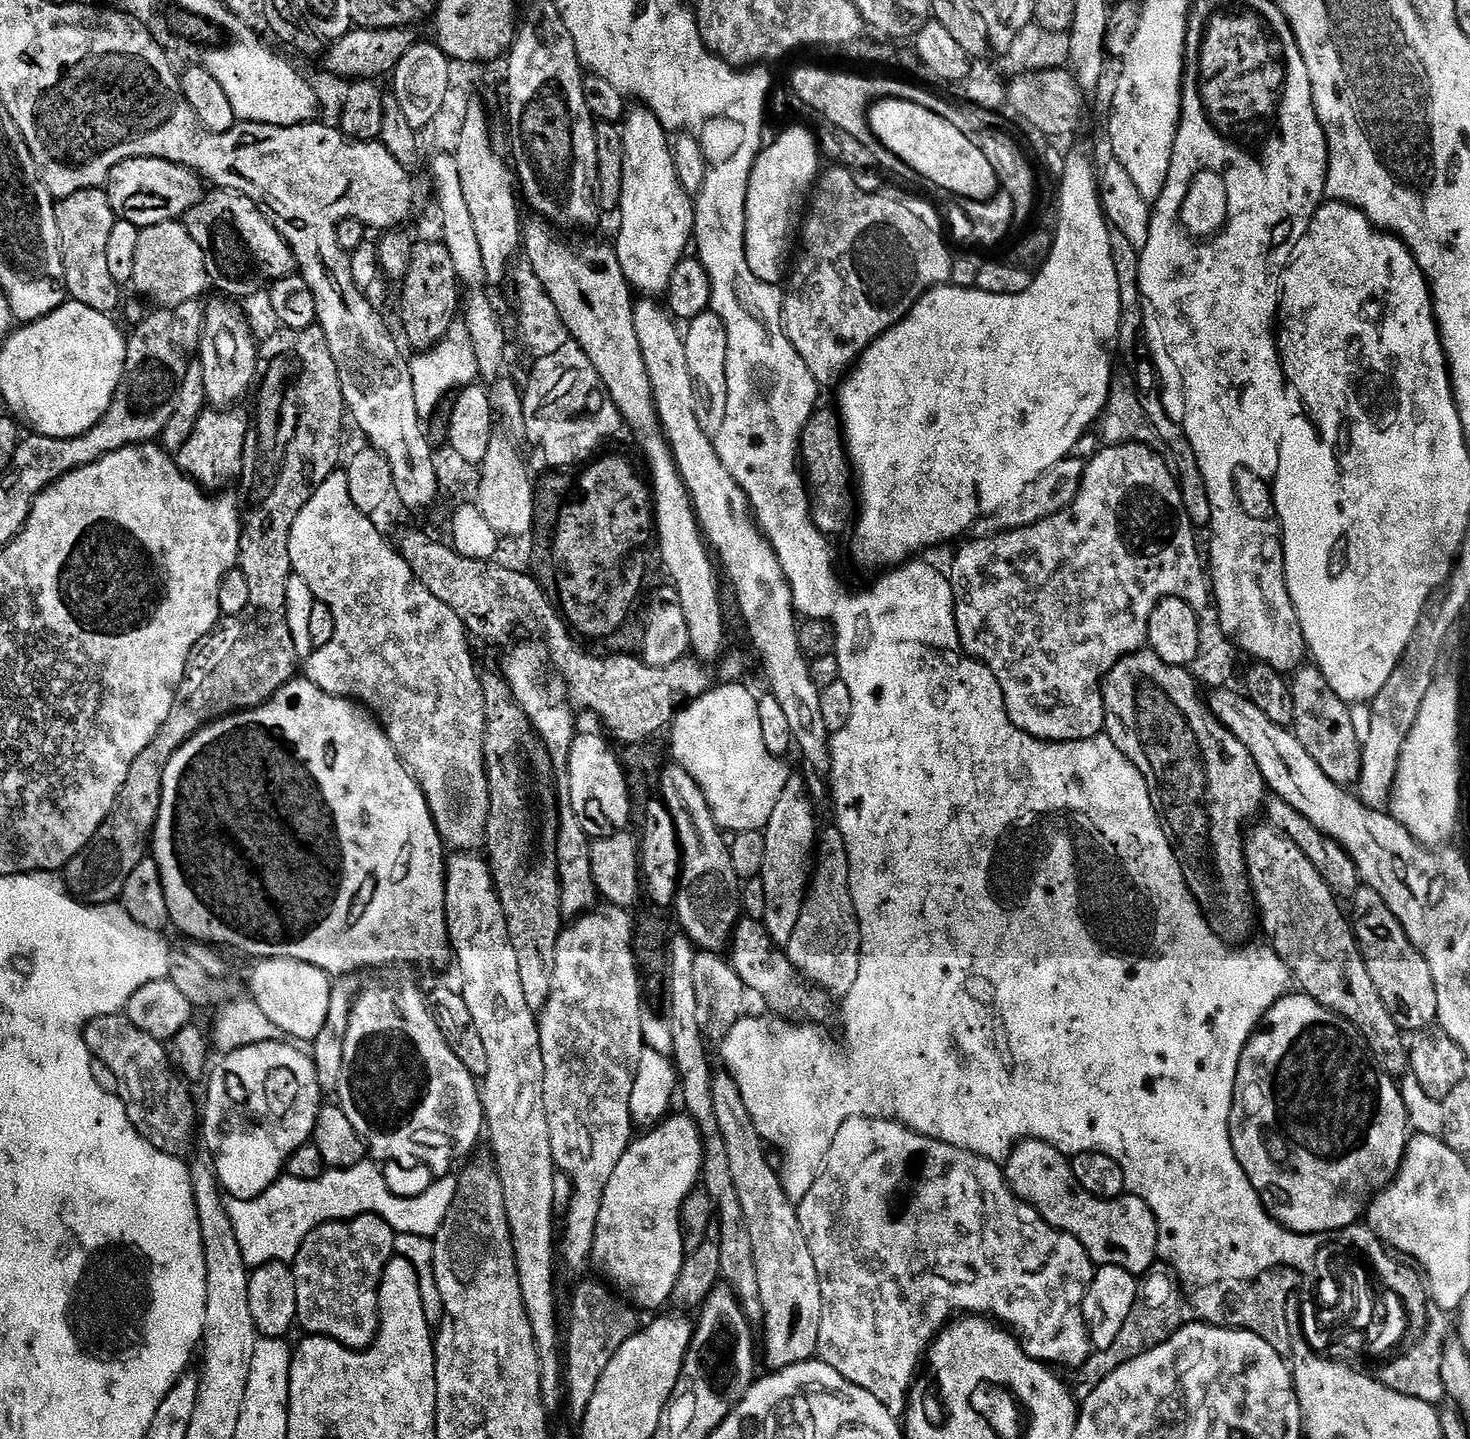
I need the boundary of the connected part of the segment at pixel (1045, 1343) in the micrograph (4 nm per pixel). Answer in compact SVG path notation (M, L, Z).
M854 1118L846 1121L838 1130L834 1142L828 1147L828 1156L814 1186L806 1194L806 1198L802 1198L798 1211L802 1234L810 1246L810 1254L814 1254L814 1266L818 1270L822 1286L822 1314L816 1347L819 1359L834 1370L838 1370L842 1378L854 1382L854 1386L862 1386L862 1390L874 1394L878 1402L891 1405L892 1400L905 1399L906 1393L917 1379L918 1369L933 1340L948 1327L953 1318L961 1314L991 1318L1007 1326L1024 1345L1025 1354L1039 1360L1041 1364L1065 1364L1068 1368L1080 1370L1094 1351L1092 1337L1088 1335L1088 1325L1084 1323L1084 1296L1094 1275L1092 1259L1086 1254L1078 1238L1050 1227L1034 1208L1016 1197L1015 1192L1008 1187L1008 1181L1004 1179L1003 1167L995 1160L987 1160L975 1152L967 1152L965 1148L943 1145L931 1136L922 1136L894 1120Z

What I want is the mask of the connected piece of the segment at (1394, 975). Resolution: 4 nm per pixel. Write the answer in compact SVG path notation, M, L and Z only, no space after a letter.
M1361 886L1354 893L1356 900L1356 920L1354 916L1354 931L1356 933L1356 942L1360 946L1360 952L1364 955L1366 966L1370 970L1370 978L1398 1028L1405 1033L1420 1034L1425 1031L1435 1021L1436 1011L1438 1010L1438 998L1434 990L1434 980L1430 974L1430 966L1426 958L1410 942L1406 930L1394 918L1391 908L1386 906L1386 902L1381 898L1373 888Z

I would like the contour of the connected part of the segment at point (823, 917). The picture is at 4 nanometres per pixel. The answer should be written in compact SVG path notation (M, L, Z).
M829 826L825 832L823 829L818 836L818 848L818 863L810 884L812 893L805 899L798 926L794 926L795 937L789 939L786 945L786 955L797 973L805 977L815 972L832 972L833 978L840 980L841 993L846 994L858 978L860 919L856 917L850 894L848 856L844 853L846 842L840 829L835 826Z

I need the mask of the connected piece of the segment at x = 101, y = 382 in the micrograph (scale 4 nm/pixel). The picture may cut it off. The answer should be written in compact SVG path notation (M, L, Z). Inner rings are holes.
M68 304L68 312L57 310L56 320L84 320L80 324L80 332L68 332L68 340L64 340L64 348L52 348L44 360L36 360L36 368L32 368L32 376L28 376L28 384L24 384L24 404L28 404L28 412L32 412L32 425L39 435L56 436L60 440L83 438L97 427L109 415L108 407L124 380L124 367L128 364L128 344L120 333L118 325L112 321L111 315L90 310L90 306L80 304L72 308Z

